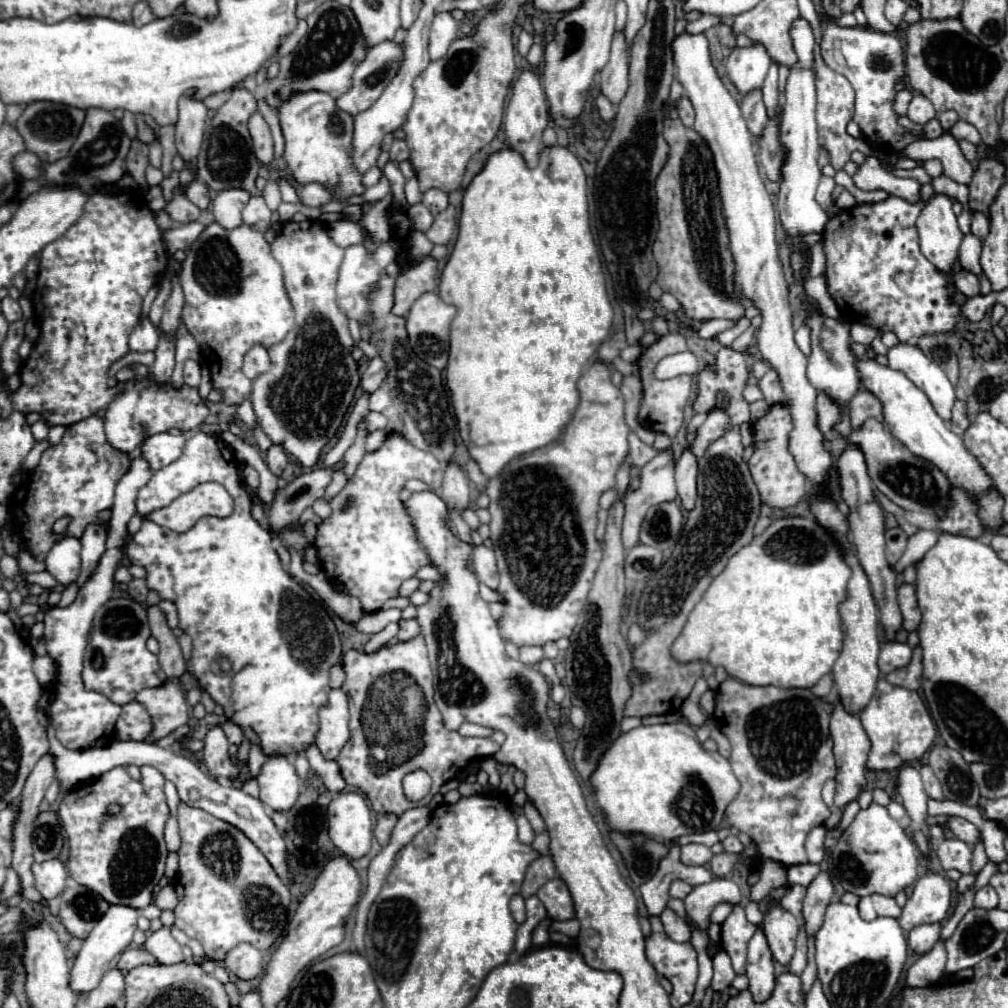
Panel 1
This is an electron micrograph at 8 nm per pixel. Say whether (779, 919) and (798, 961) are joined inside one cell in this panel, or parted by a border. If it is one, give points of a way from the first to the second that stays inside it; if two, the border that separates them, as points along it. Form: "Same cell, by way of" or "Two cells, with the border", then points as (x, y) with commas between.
Two cells, with the border (785, 968), (790, 964), (791, 958), (794, 956), (796, 939), (798, 938), (799, 930), (802, 925)

